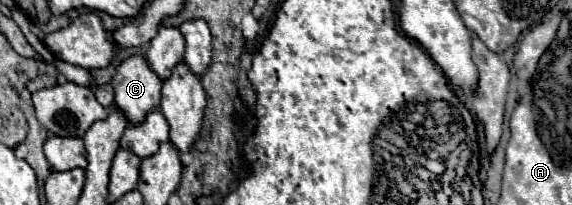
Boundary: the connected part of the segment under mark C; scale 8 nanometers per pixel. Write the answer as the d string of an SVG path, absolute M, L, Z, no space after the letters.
M135 53L127 57L117 67L111 85L115 91L115 105L127 115L129 123L143 121L145 113L159 107L163 81L153 73L143 55Z

